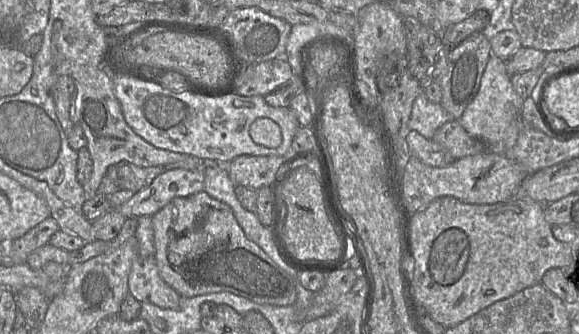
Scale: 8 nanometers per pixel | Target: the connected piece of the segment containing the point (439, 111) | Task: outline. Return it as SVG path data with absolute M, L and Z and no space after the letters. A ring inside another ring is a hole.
M420 93L413 102L408 127L409 130L417 131L423 137L432 139L436 130L450 120L453 119L441 103L432 103Z

